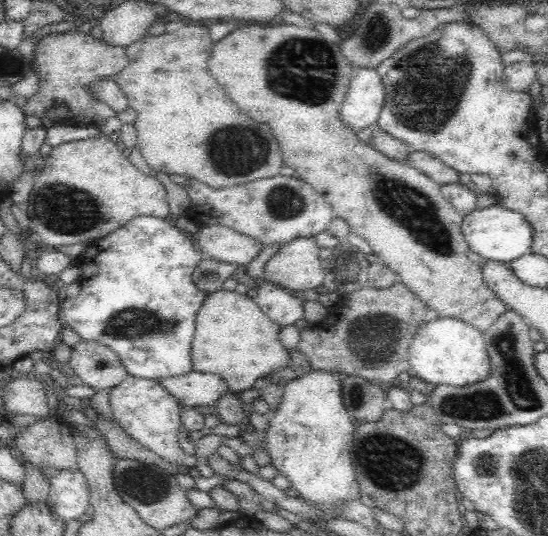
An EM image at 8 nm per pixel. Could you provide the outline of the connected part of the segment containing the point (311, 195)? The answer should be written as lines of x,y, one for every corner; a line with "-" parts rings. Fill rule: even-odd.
280,173
270,178
256,179
236,186
225,186
222,188
213,188
203,180
188,178
188,183
182,185
189,198
189,205
183,213
183,216
196,222
199,226
209,226
211,224
220,224
240,233
244,237
250,237
263,249
272,246
283,246
290,243
292,239
298,237
309,237
326,231
328,223
333,219
332,207
326,200
311,187
306,181
285,177

